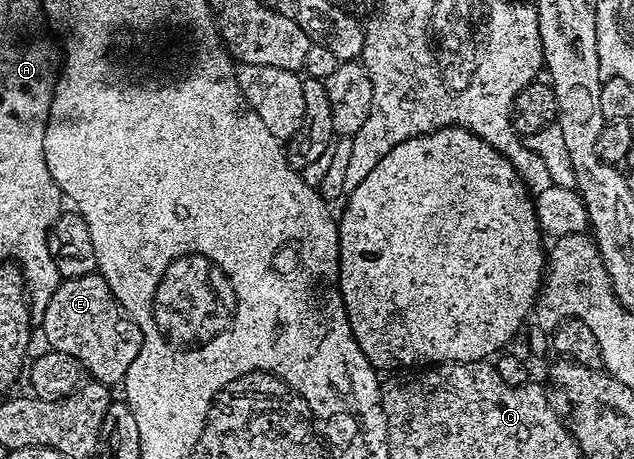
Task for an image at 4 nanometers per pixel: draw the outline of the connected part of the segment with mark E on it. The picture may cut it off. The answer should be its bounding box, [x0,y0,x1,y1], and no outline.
[39,272,141,388]

